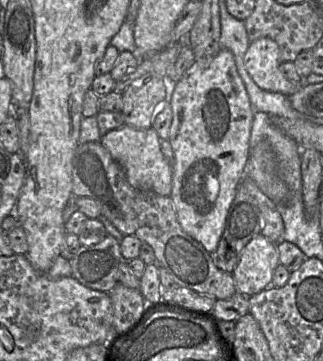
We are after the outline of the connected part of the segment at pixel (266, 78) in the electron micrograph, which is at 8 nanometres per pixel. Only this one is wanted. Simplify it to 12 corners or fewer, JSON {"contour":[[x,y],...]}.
{"contour":[[271,38],[251,42],[244,63],[265,91],[289,96],[303,86],[281,71]]}

